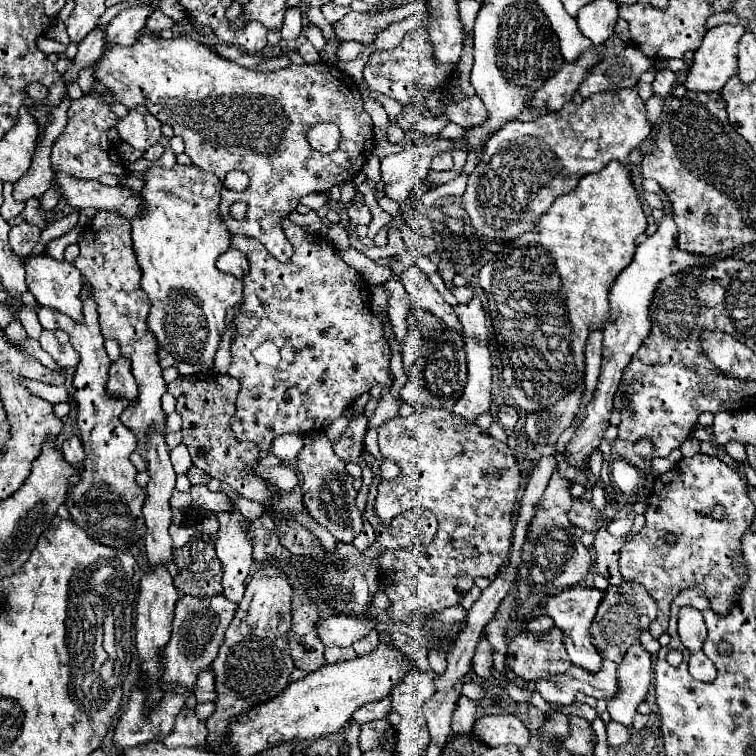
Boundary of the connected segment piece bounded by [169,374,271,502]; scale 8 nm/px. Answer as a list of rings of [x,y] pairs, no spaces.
[[[221,374],[179,376],[169,384],[169,392],[177,398],[175,410],[183,416],[183,442],[189,448],[193,464],[205,470],[209,476],[227,484],[225,488],[235,488],[245,498],[251,498],[255,502],[269,500],[271,492],[265,488],[263,478],[253,474],[253,466],[259,458],[257,446],[253,442],[237,440],[229,428],[229,420],[235,412],[239,380]]]

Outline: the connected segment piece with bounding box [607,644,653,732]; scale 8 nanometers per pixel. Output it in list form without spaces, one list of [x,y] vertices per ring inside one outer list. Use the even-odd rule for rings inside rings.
[[[633,644],[633,648],[625,652],[617,668],[619,690],[609,700],[607,710],[615,722],[627,724],[629,732],[633,730],[631,722],[633,716],[637,714],[637,706],[645,700],[647,690],[651,686],[651,672],[643,668],[651,668],[651,666],[653,666],[653,656],[641,644]]]

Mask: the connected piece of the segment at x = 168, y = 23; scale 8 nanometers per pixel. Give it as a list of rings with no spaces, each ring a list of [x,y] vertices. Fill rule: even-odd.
[[[153,10],[149,14],[149,20],[147,20],[147,30],[153,32],[153,34],[159,34],[165,28],[173,28],[173,24],[175,22],[169,16],[165,16],[161,10]]]

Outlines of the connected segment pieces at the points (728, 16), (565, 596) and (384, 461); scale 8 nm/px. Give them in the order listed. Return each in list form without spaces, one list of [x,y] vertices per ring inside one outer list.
[[[721,12],[713,14],[713,16],[709,16],[709,20],[707,20],[707,30],[719,24],[741,24],[741,26],[747,28],[747,20],[745,20],[745,18],[738,17],[731,12]]]
[[[573,586],[573,588],[565,588],[563,592],[559,592],[557,596],[551,596],[545,602],[545,616],[553,618],[555,626],[563,632],[563,644],[567,648],[569,660],[575,666],[581,666],[589,672],[595,672],[601,668],[601,654],[597,652],[597,648],[593,648],[593,634],[589,632],[591,624],[593,624],[593,616],[597,612],[597,606],[603,598],[603,592],[597,588],[585,588],[585,586]]]
[[[381,458],[381,478],[385,480],[391,480],[391,478],[397,478],[401,474],[401,468],[397,462],[389,460],[389,458]]]

